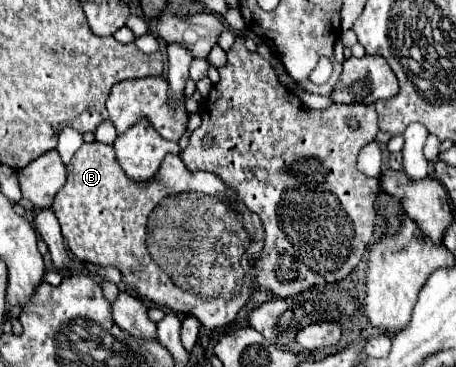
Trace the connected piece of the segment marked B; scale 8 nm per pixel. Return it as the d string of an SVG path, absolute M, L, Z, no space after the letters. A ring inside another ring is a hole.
M99 141L83 143L83 147L73 155L71 163L67 165L67 183L57 193L53 201L53 213L59 219L61 233L67 241L69 251L87 261L97 265L113 265L121 271L123 283L137 291L141 297L151 299L159 305L171 307L175 313L185 313L197 317L205 327L215 329L231 323L239 309L247 303L251 295L253 285L253 273L247 275L247 279L241 279L237 283L237 293L233 293L229 299L215 297L215 299L203 299L201 295L195 295L193 291L187 291L183 287L177 287L161 267L153 261L153 257L147 251L147 235L145 235L145 219L149 213L161 203L161 199L181 193L181 191L201 191L203 195L209 195L209 185L219 185L219 199L227 199L225 185L221 187L221 179L211 173L191 173L179 155L167 155L161 163L157 175L151 181L137 183L135 179L129 179L123 171L123 167L115 159L113 145L103 145Z

